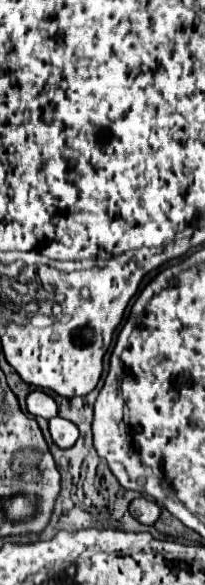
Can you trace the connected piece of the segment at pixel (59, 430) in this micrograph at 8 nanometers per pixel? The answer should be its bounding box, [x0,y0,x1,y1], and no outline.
[49,417,79,449]

